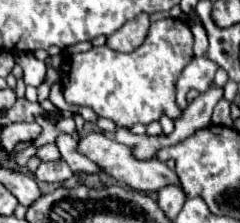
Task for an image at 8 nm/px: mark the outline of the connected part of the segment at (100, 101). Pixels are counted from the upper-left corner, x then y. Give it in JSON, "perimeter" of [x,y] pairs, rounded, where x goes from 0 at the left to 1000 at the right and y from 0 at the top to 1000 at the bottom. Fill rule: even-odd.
{"perimeter":[[[667,85],[625,112],[625,148],[608,184],[558,238],[483,238],[458,211],[392,211],[367,238],[325,238],[275,256],[258,283],[258,399],[267,444],[325,480],[375,480],[408,525],[442,525],[475,543],[492,570],[550,570],[567,552],[617,561],[633,543],[667,543],[675,516],[733,543],[758,516],[758,489],[733,471],[733,363],[758,309],[800,265],[800,148],[783,112],[750,85]]]}

